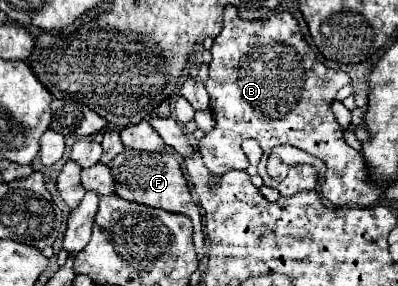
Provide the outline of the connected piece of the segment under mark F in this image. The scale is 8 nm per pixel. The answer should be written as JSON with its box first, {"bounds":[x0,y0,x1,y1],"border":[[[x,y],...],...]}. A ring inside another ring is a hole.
{"bounds":[110,150,200,228],"border":[[[124,150],[120,152],[112,164],[110,164],[112,176],[114,176],[114,194],[122,200],[130,200],[136,204],[146,204],[152,208],[162,208],[166,212],[184,214],[190,216],[194,222],[194,228],[200,228],[200,208],[192,202],[192,196],[186,186],[184,172],[180,168],[180,162],[174,154],[162,154],[162,152],[140,152],[140,150]]]}

